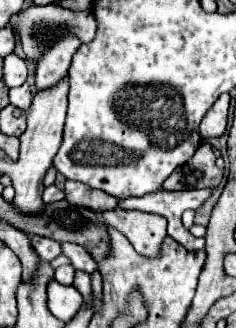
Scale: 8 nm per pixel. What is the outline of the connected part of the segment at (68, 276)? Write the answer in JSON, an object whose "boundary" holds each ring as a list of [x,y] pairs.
{"boundary":[[[61,265],[59,269],[55,269],[55,279],[61,285],[73,285],[73,273],[75,273],[75,269],[71,265]]]}

